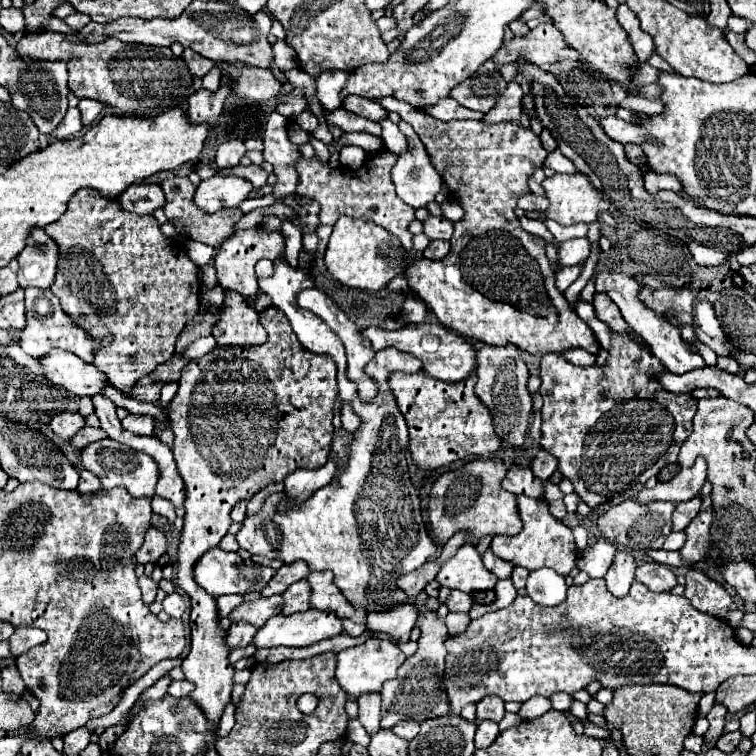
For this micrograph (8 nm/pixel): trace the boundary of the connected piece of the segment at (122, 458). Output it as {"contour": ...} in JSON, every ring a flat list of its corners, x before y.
{"contour":[[104,438,98,442,88,444,80,450,80,462,86,470,96,474,100,478,100,484,104,490,112,490,116,486,126,488,132,496,154,496,154,486,158,480,158,466,150,456,144,456,142,452,134,452,132,448,126,448,124,444,114,442,112,438]]}

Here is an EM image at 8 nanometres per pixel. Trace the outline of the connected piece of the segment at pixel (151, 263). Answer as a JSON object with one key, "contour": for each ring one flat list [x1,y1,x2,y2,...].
{"contour":[[80,190,74,194,68,210,54,224,48,224,46,232,60,246,58,274,50,290,56,294,74,324,86,328,90,334,94,328,104,326,114,336,110,346,98,350,92,364,104,372,120,392,130,392,142,376,150,374,158,364,166,362,174,354,176,336,200,310,198,266,186,256,186,248,182,244,172,246,172,242,160,232,160,224,154,216,125,211,114,198,104,198,92,190]]}

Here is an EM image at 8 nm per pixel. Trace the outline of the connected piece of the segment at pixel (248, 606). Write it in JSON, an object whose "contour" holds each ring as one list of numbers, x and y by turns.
{"contour":[[282,596,258,598,258,600,252,600,252,602,244,602,228,618,232,620,232,624,246,622,246,624,254,624,256,628,260,628,270,616,274,616,274,614,280,612,280,606,282,606]]}

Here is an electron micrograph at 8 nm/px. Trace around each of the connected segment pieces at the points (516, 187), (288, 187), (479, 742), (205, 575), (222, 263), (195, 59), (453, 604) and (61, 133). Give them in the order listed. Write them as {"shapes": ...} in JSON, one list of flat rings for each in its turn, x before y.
{"shapes":[[[382,98,382,100,374,100,374,102,380,102,386,110,398,112,402,120,406,120,408,124,414,126,416,134,420,136,422,144,426,146,426,152,428,152,430,158,432,158,434,168,440,172,440,176,442,176,442,178,446,180,446,184,450,186,450,192,462,202,462,208,464,208,464,218,458,220,458,222,454,224,454,236,452,236,452,240,450,240,450,252,448,252,448,256,444,256,444,258,438,260,438,262,432,262,432,260,426,260,426,258,420,258,420,260,412,260,412,262,410,262,408,270,404,272,410,290,412,290,416,296,422,298,422,302,426,304,426,308,430,308,430,310,436,314,436,318,438,318,446,328,450,328,450,330,454,330,454,332,458,332,458,334,462,334,462,336,466,336,466,338,472,338,472,340,476,340,476,342,490,344,490,346,516,344,518,348,526,350,526,352,530,352,530,354,562,352,562,350,572,348,572,346,580,346,580,348,586,348,586,350,592,352,592,354,598,354,598,342,594,340,592,330,586,326,586,322,582,322,582,320,570,310,570,306,568,306,564,294,558,292,556,286,554,286,554,272,552,272,552,268,550,268,550,262,548,262,546,250,544,250,544,244,546,244,546,242,544,242,542,238,538,238,538,236,528,234,526,230,522,230,520,224,518,224,518,218,516,218,516,214,514,214,516,200,518,200,522,194,530,192,530,190,528,190,528,184,526,184,528,176,532,174,532,170,534,170,536,166,542,166,542,164,544,164,544,158,548,156,548,152,542,148,540,138,538,138,532,130,524,130,520,122,516,122,516,124,514,124,514,122,484,124,484,122,478,122,478,120,450,120,450,122,440,122,440,120,428,116,424,110,414,108,414,106,410,106,410,104,406,104,406,102,400,102,400,100,396,100,396,98]],[[272,112,272,114,268,116,268,120,266,120,266,130,264,130,264,152,262,152,262,154,264,154,264,160,268,160,268,162,274,166,274,174,278,176,278,182,276,182,274,188,272,188,272,196,278,198,278,200,294,194,294,188,296,188,296,184,298,184,298,174,296,174,296,170,294,170,294,160,302,156,302,154,298,152,298,146,294,146,294,144,288,140,288,136,286,136,288,124,290,124,290,120,286,120,284,116,280,116,278,112]],[[492,720,479,721,477,724,474,742,476,749,486,749,498,736,498,724]],[[222,548,208,550,196,564,194,564,194,580,214,598,222,594,246,594,246,592,260,592,268,580,274,576,274,568,262,566,254,560,244,560,236,552,224,552]],[[256,226,256,228,250,228,250,230,240,230,238,234,228,238,218,248,218,254,214,258,218,282,220,282,222,288,235,290,246,297,254,296,259,290,255,275,256,260,260,260,260,258,276,260,280,254,284,254,284,236,280,232,266,232,262,226]],[[188,48,182,52,182,58,186,60,190,72,192,72,194,76,200,76,200,78,214,66,212,60,206,60,204,56,198,56,194,50,188,50]],[[452,590,452,594,446,600,446,604,448,604,450,612,470,612,470,608,472,608,474,602,472,602,470,594,464,594,460,590]],[[68,108,66,116,62,118,62,124,58,124,58,128,52,134,48,134,48,138,50,140,66,140,66,138,76,136,80,130,82,130,82,120,80,120,78,108]]]}

